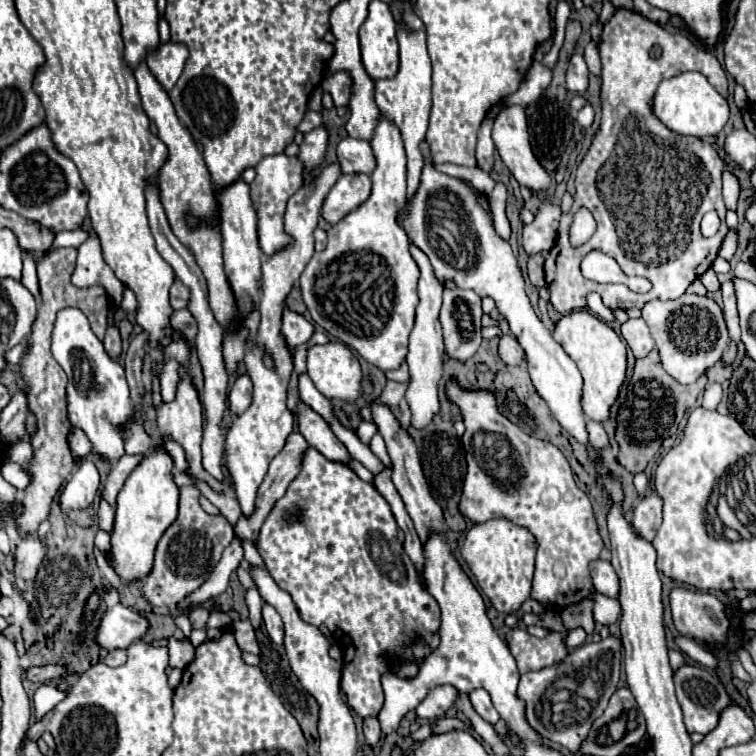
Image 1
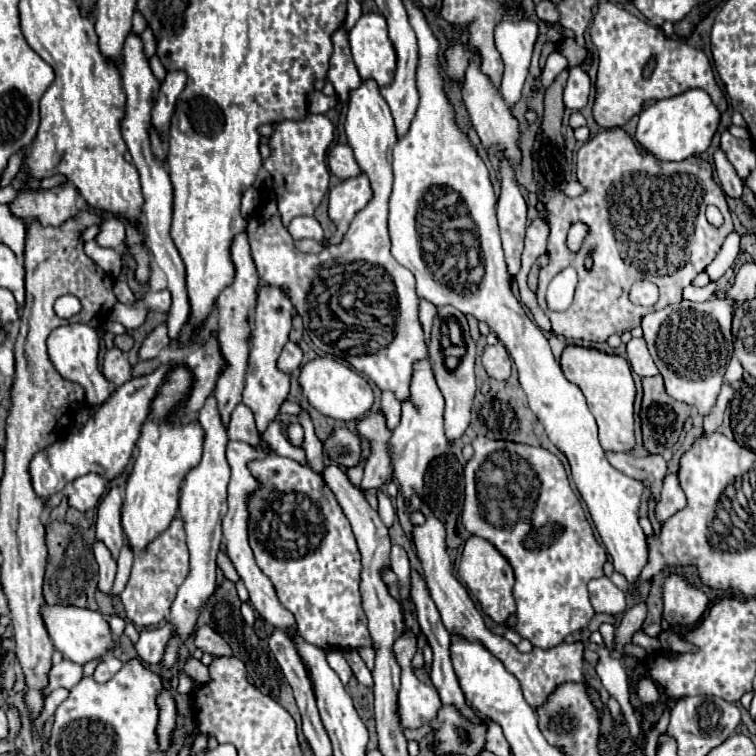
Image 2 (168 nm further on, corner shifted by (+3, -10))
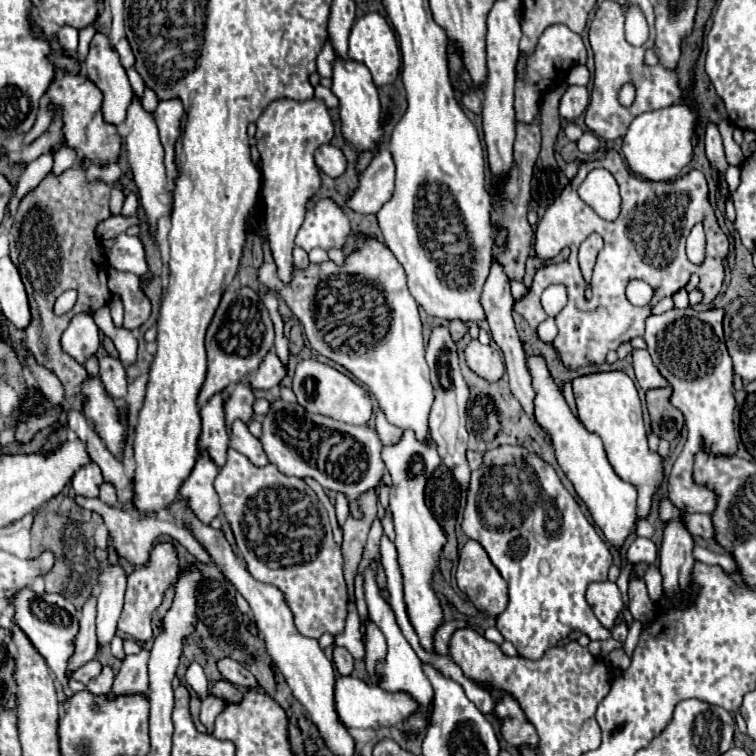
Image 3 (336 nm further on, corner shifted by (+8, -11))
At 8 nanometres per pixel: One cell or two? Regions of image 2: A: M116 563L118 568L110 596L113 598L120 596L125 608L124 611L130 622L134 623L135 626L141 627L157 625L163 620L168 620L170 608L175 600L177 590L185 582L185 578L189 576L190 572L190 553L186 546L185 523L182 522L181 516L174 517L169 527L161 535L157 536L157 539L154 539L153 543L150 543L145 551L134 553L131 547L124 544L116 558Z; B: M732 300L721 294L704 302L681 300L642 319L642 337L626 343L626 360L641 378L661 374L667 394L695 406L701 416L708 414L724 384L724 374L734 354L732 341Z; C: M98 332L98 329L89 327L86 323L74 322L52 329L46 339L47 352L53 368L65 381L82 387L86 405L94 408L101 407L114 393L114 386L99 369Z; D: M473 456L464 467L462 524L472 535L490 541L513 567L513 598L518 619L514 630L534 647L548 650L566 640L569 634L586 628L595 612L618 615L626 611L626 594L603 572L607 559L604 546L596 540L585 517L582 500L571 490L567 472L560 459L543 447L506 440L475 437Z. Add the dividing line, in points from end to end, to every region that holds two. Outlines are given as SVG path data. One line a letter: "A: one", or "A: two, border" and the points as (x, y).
A: two, border (135, 553), (128, 579), (124, 588), (119, 593), (120, 595)
B: two, border (642, 336), (650, 355), (659, 373)
C: one
D: two, border (604, 574), (591, 578), (587, 584), (589, 602), (596, 611)

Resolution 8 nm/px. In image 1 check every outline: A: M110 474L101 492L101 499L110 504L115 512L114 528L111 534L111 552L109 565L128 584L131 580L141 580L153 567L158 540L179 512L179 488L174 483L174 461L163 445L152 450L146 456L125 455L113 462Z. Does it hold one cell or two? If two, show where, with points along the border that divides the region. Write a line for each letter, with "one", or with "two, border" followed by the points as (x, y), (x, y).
A: two, border (143, 456), (117, 492), (114, 510)

